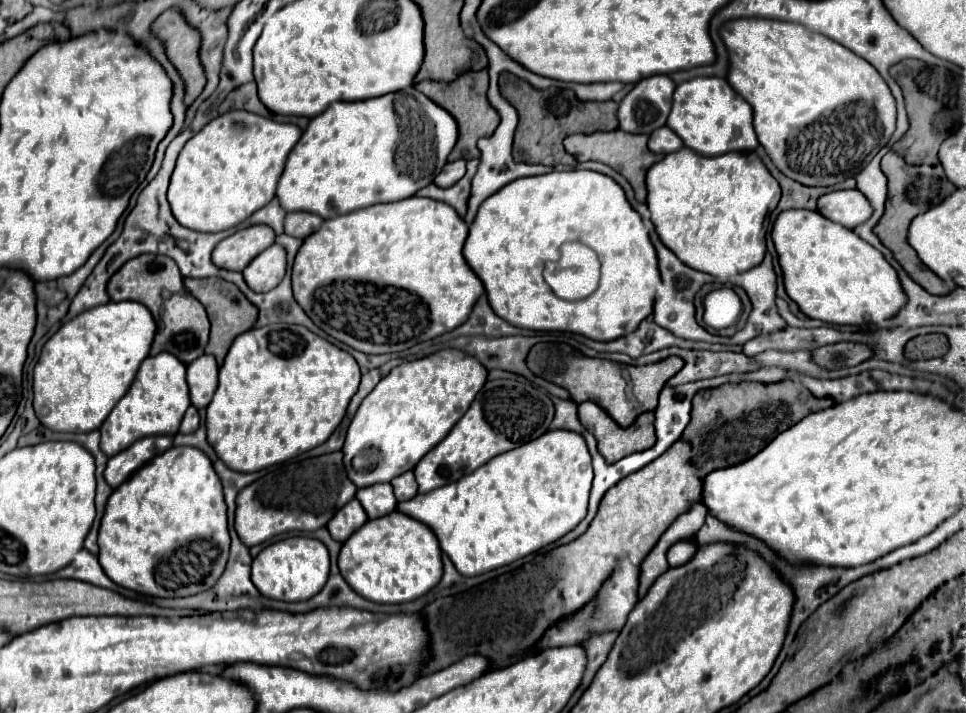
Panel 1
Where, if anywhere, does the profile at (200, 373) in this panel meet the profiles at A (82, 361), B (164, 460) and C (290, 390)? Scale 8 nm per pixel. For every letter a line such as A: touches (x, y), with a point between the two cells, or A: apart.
A: apart
B: apart
C: touches (216, 388)

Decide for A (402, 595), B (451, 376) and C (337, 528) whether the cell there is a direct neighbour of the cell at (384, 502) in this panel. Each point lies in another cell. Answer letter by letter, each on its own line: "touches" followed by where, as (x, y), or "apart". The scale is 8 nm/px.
A: touches (382, 515)
B: touches (374, 483)
C: touches (362, 507)

